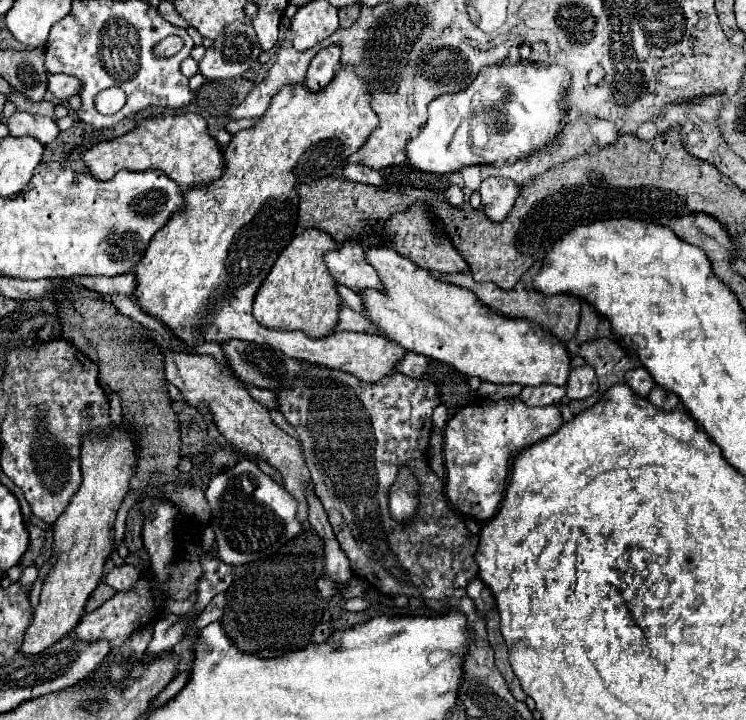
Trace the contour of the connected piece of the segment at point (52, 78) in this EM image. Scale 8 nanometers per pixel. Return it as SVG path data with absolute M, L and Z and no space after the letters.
M50 74L48 76L48 90L58 100L68 100L72 94L78 94L78 82L66 74Z

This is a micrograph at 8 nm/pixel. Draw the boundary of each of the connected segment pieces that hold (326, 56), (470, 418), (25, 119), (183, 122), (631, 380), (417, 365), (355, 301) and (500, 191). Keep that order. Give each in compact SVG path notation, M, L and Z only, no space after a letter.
M332 44L332 46L320 50L310 60L304 86L308 90L312 90L312 92L322 90L334 78L334 74L338 72L338 68L340 68L340 48Z
M518 398L482 400L462 408L444 430L446 496L456 510L476 520L490 520L502 502L514 454L544 440L562 426L558 406L528 408Z
M16 110L6 120L6 124L12 136L34 136L42 144L50 144L60 132L58 124L52 118L40 116L40 114L28 114L20 110Z
M194 112L146 118L140 126L122 136L96 142L84 152L82 160L88 166L90 174L98 180L110 180L122 168L132 172L156 168L176 180L176 184L180 186L198 186L212 182L222 174L224 166L222 152L218 150L216 140L208 134L204 118Z
M644 367L629 371L625 376L625 382L638 396L648 396L648 392L655 386L653 378Z
M406 352L402 356L402 360L396 362L396 372L402 372L406 376L414 376L414 378L422 378L426 368L428 368L428 360L422 354L414 354L414 352Z
M338 286L338 292L340 292L340 298L342 298L342 304L344 304L344 306L350 306L350 308L354 308L356 312L364 312L364 304L360 302L362 298L360 298L356 292L352 292L352 290L346 290L344 286Z
M486 178L480 188L478 188L480 196L482 196L482 210L484 214L492 220L492 222L502 222L506 218L506 214L512 210L518 194L520 194L520 186L510 180L510 178Z

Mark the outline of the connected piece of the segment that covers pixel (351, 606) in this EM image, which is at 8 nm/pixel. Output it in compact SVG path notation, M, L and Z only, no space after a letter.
M365 597L347 599L347 602L343 602L343 609L349 612L364 611L369 608L371 601Z

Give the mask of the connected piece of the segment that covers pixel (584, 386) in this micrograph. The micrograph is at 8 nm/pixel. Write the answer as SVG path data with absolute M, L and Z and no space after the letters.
M584 364L580 368L572 368L570 380L566 384L566 396L570 400L584 400L598 390L598 380L594 368Z

